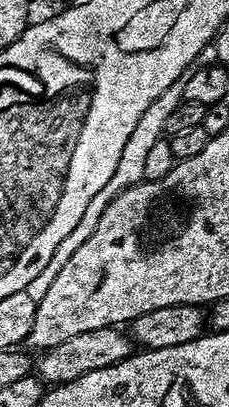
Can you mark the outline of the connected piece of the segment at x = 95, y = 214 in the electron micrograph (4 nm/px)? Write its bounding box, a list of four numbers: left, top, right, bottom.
[25,79,185,302]

